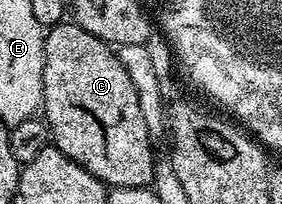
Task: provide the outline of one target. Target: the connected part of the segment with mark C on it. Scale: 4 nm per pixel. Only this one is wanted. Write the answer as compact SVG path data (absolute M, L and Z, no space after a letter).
M62 21L45 31L45 64L43 65L43 119L49 128L52 146L58 147L60 151L71 161L78 163L87 173L91 173L106 188L115 187L149 187L153 181L153 156L154 145L148 135L147 124L143 119L143 112L139 105L139 97L136 95L135 85L128 76L127 69L120 63L118 52L112 46L99 37L87 33L87 29L80 27L76 21Z

